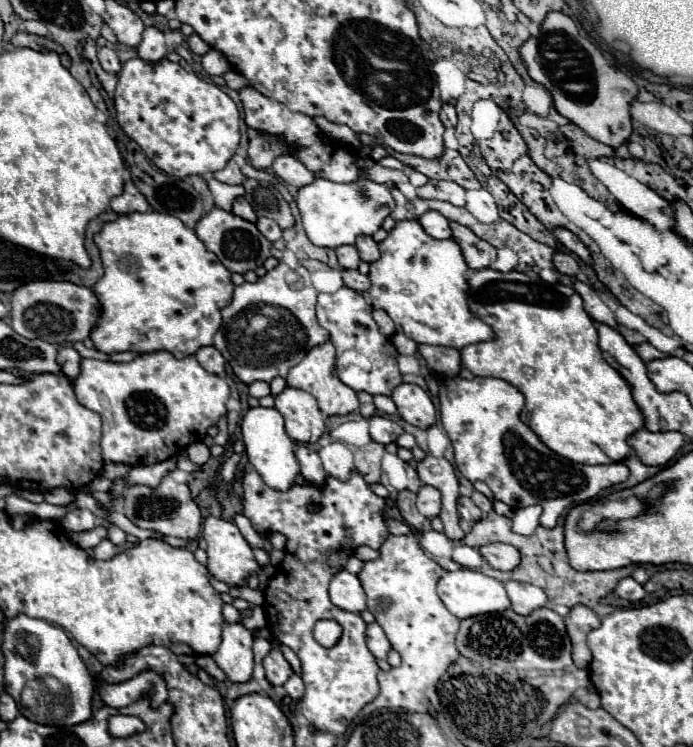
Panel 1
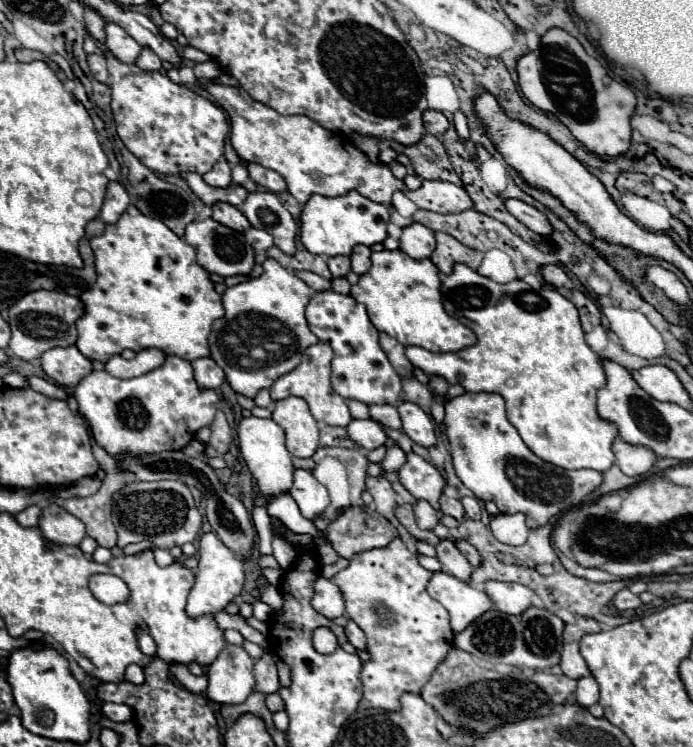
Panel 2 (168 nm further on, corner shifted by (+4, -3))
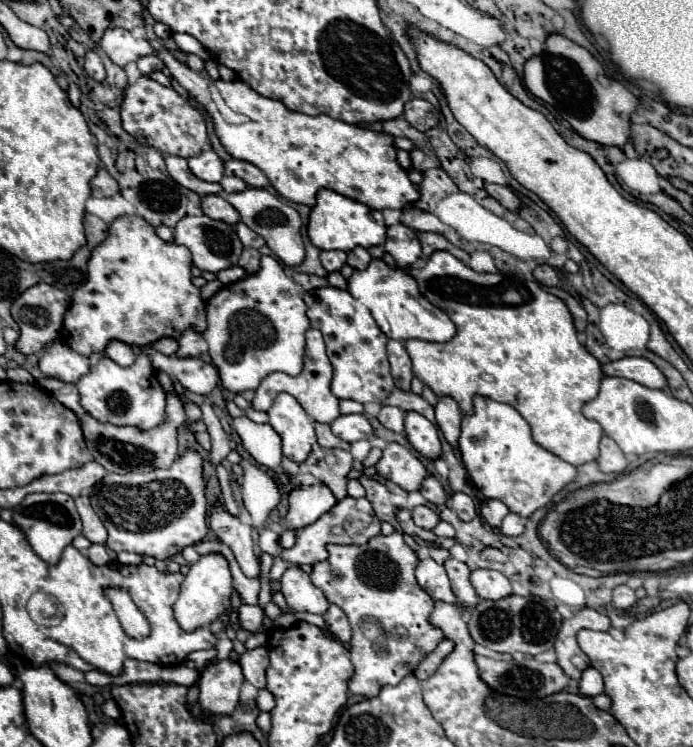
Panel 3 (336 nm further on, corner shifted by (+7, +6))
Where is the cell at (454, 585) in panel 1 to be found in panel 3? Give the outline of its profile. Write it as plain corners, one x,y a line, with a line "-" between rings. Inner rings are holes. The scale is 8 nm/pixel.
425,558
417,564
415,568
415,578
417,584
433,598
433,600
443,600
443,602
455,602
455,594
451,590
449,578
445,574
445,568
437,564
433,558

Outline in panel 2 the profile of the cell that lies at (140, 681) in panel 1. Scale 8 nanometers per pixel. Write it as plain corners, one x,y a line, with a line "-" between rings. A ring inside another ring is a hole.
104,703
102,711
106,717
114,721
130,721
132,719
132,709
124,707
124,703

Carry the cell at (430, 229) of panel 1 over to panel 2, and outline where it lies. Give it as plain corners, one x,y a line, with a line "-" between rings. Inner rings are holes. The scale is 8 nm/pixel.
412,223
412,225
404,227
404,231
400,235
400,249
414,259
430,257
436,249
434,231
424,227
422,223

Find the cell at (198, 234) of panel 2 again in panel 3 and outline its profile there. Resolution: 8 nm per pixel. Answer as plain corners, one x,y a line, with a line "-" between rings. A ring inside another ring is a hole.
185,216
181,218
181,222
177,222
175,226
175,244
189,248
191,256
193,256
193,264
199,270
205,272
221,272
225,268
237,266
237,260
241,256
241,242
237,238
237,232
231,224
225,224
221,220
213,220
209,216

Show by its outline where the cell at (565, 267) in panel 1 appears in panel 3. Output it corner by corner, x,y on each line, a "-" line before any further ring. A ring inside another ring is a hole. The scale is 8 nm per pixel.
547,264
537,266
537,268
533,270
533,276
535,276
535,280
537,280
539,284
543,284
543,286
557,286
557,284
559,284
557,272
555,272
551,266
547,266

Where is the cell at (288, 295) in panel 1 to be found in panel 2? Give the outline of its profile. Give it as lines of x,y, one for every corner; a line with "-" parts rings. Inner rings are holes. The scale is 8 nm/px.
266,259
262,263
264,273
256,279
250,279
246,283
238,283
234,287
228,287
226,293
222,295
224,303
224,317
216,319
212,325
212,333
208,337
210,341
210,357
224,369
226,381
230,387
246,397
256,397
260,389
268,389
278,377
284,373
290,373
294,367
300,365
304,351
310,345
316,345
320,339
310,331
308,321
304,317
306,305
310,303
310,287
294,273
284,267
276,259

